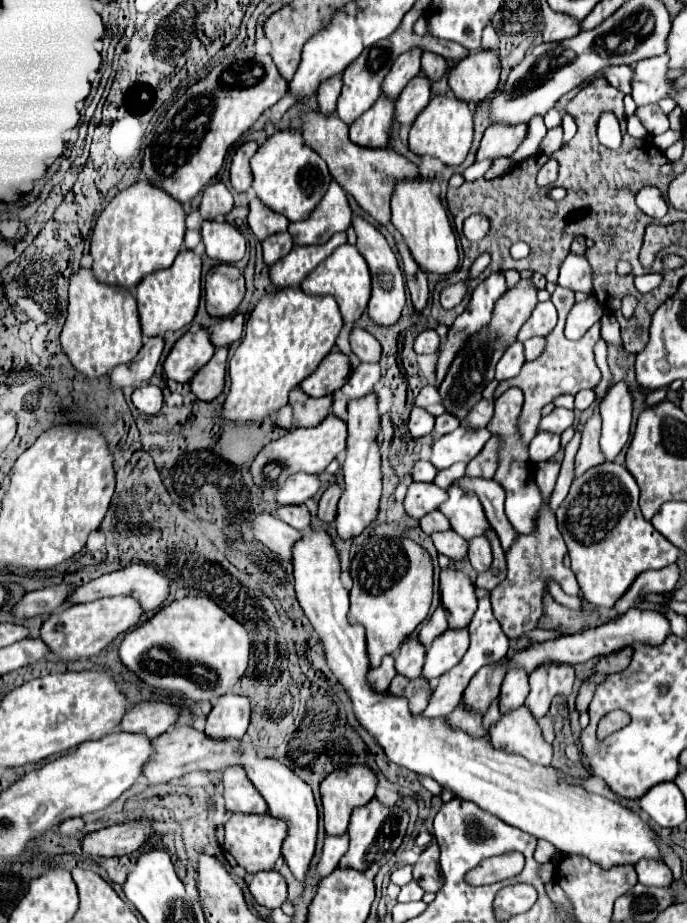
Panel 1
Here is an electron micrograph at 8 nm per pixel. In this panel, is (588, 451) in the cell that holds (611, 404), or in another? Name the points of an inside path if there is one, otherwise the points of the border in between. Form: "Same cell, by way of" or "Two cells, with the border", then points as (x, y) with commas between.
Two cells, with the border (598, 411), (602, 418), (602, 434), (600, 439), (600, 445), (601, 450), (605, 455), (606, 461)

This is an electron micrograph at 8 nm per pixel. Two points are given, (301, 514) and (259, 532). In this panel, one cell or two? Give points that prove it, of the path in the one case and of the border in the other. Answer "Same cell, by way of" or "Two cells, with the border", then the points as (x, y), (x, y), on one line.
Two cells, with the border (274, 515), (279, 520), (285, 522), (285, 524), (289, 524), (290, 527), (302, 533)

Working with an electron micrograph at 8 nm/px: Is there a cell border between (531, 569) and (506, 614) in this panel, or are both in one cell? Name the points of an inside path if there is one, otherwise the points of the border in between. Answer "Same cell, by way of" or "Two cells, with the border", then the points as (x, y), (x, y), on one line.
Same cell, by way of (518, 591)

